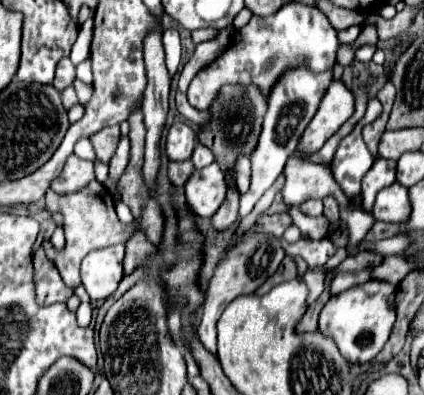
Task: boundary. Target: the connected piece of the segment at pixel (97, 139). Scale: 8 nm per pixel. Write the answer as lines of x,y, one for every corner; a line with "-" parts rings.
120,126
102,128
100,132
92,134
90,140
92,140
92,144
94,144
96,156
98,156
102,162
110,162
114,150
116,150
116,144
118,144
118,140
120,140

